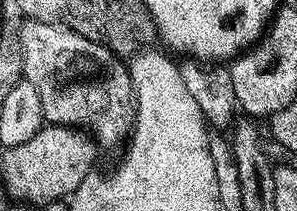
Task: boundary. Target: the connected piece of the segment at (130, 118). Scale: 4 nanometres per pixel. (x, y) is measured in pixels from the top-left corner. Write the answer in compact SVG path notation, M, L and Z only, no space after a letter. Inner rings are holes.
M28 20L22 27L23 77L37 87L44 122L82 127L102 148L103 145L107 149L114 145L122 146L135 128L135 86L128 66L119 62L122 60L112 49L106 49L93 39L85 39L85 35L66 29L64 25L56 25L53 21Z

